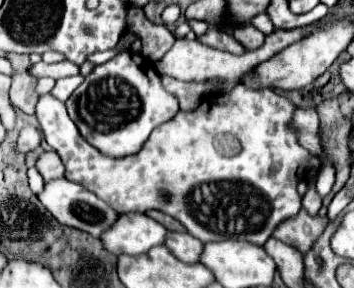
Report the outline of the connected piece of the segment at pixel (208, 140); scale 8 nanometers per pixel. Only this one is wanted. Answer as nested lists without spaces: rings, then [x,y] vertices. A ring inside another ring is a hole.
[[[238,85],[232,93],[208,95],[194,111],[180,111],[174,119],[152,131],[142,151],[122,159],[106,157],[88,141],[84,141],[76,125],[68,117],[64,103],[50,93],[40,97],[36,105],[36,117],[46,143],[60,155],[66,167],[66,179],[84,185],[96,197],[106,201],[116,213],[144,213],[148,209],[158,209],[178,219],[186,227],[186,231],[192,237],[202,239],[202,243],[242,239],[254,245],[264,245],[276,225],[296,215],[302,207],[297,186],[305,177],[306,159],[310,157],[310,153],[288,129],[294,109],[296,107],[286,97],[278,95],[272,89],[250,91],[248,87]],[[250,187],[254,187],[254,191],[262,195],[258,203],[250,203]]]

